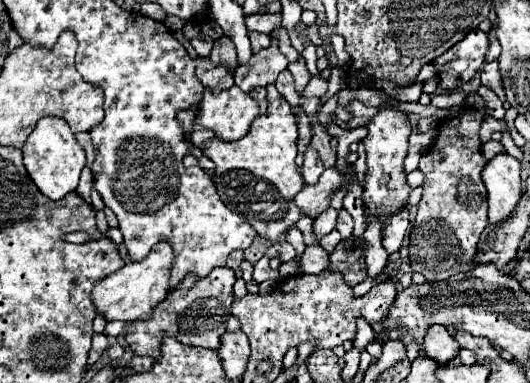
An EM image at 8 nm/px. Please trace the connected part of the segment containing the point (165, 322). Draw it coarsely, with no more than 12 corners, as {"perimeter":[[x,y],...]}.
{"perimeter":[[235,274],[185,278],[151,316],[125,326],[139,356],[163,336],[217,348],[227,330]]}

